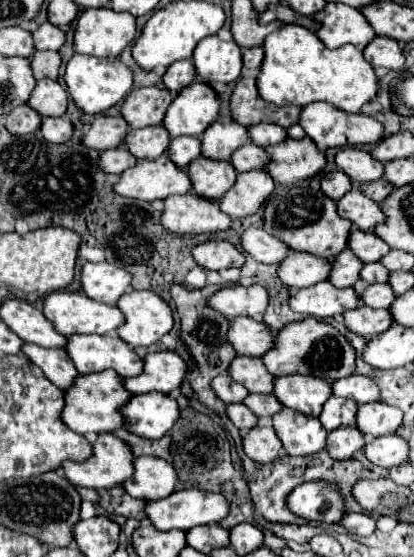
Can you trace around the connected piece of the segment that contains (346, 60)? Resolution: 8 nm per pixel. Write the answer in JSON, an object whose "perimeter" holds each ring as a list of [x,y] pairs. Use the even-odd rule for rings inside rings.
{"perimeter":[[[285,24],[265,38],[263,50],[265,58],[257,78],[257,90],[265,102],[277,106],[305,106],[321,100],[333,104],[343,112],[359,112],[359,108],[365,102],[373,100],[377,94],[377,76],[373,72],[373,66],[353,44],[329,50],[307,28],[299,24]]]}

